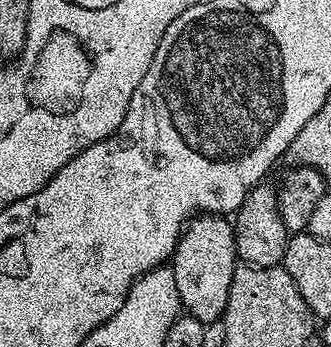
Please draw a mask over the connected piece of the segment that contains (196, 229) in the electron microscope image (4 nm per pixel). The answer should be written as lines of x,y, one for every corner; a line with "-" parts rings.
195,215
185,222
182,238
174,249
172,268
176,279
176,291
180,291
180,303
189,316
195,317
203,325
223,320
230,303
230,288
234,278
234,267
239,264
238,252
234,246
234,226
222,215

